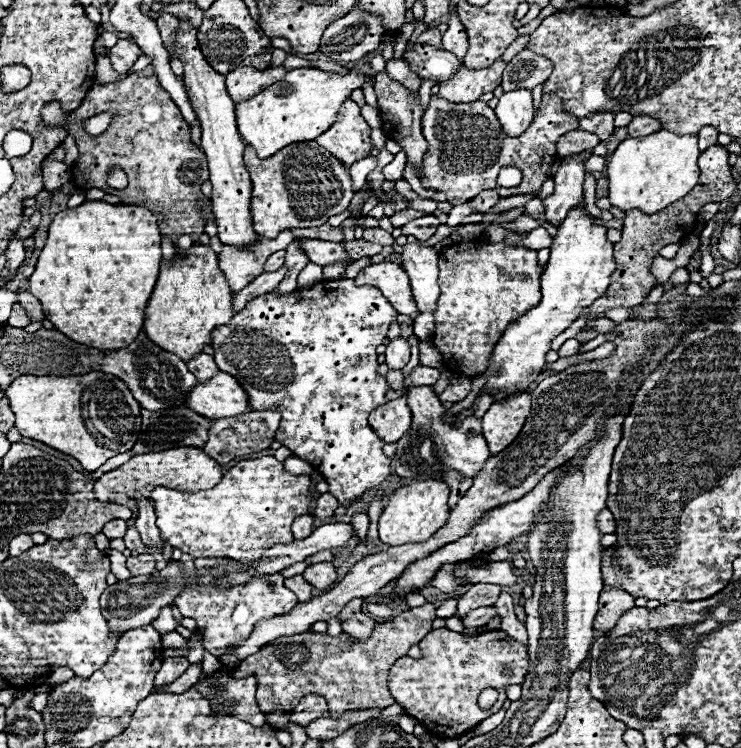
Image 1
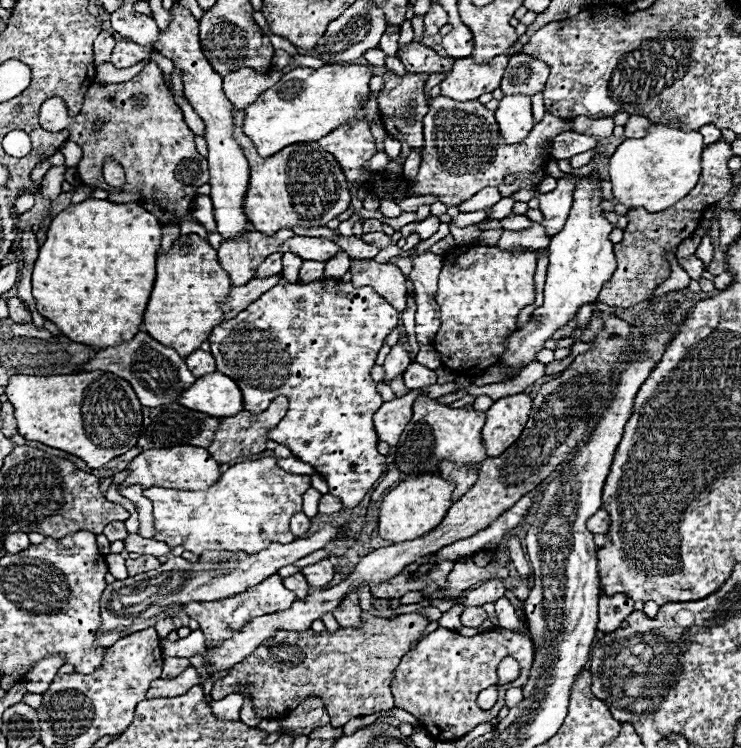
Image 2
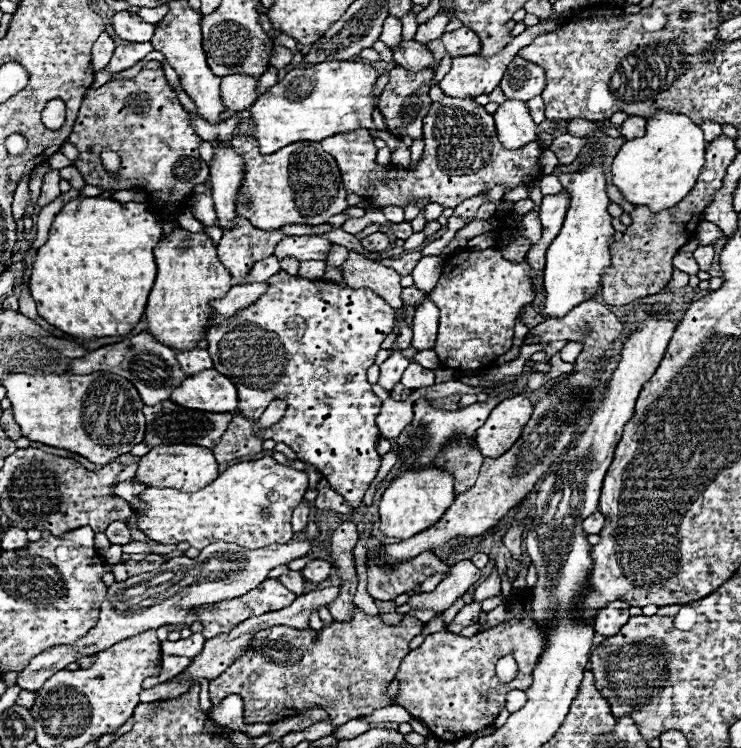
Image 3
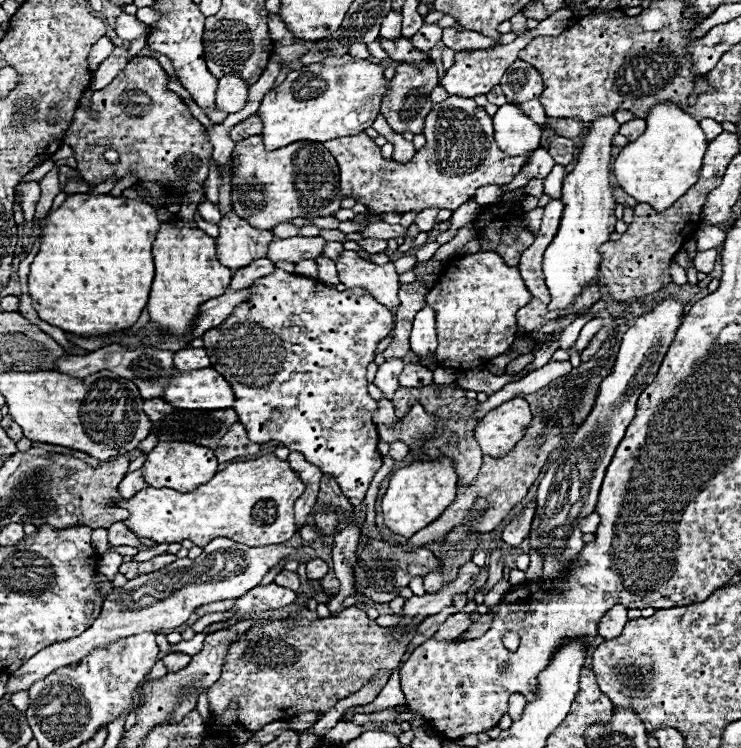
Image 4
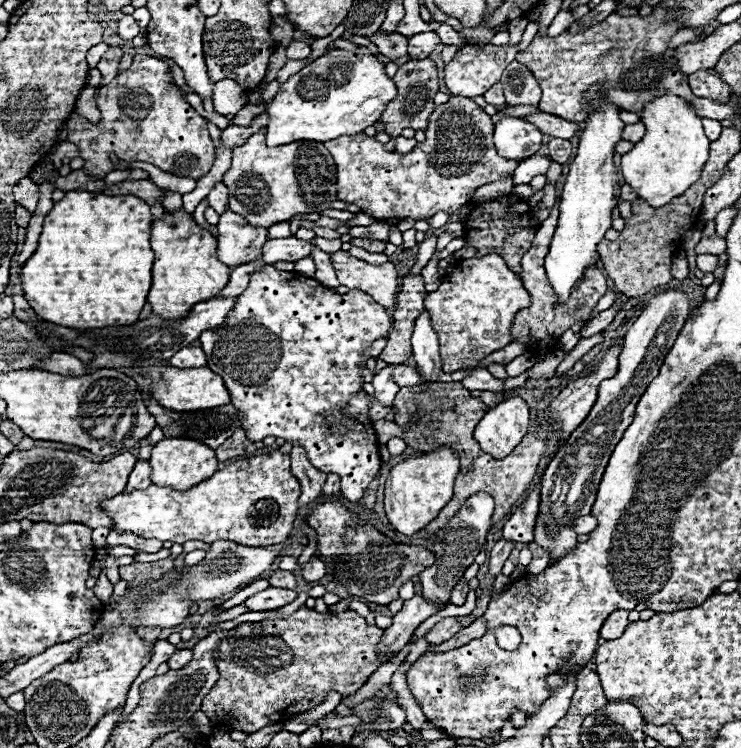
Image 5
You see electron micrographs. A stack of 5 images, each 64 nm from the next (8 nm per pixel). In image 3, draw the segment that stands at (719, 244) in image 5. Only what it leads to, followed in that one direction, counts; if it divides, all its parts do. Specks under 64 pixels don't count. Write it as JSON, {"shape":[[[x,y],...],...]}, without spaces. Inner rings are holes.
{"shape":[[[700,222],[698,230],[696,230],[696,238],[700,242],[700,246],[714,246],[720,238],[724,238],[724,232],[720,232],[720,228],[716,224],[710,222]]]}

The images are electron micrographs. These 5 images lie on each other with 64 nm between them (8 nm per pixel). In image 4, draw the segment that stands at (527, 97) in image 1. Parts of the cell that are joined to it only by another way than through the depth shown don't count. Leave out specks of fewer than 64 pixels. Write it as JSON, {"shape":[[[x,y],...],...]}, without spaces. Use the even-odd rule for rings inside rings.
{"shape":[[[504,104],[494,114],[494,138],[508,156],[534,152],[540,146],[542,128],[518,110],[518,104]]]}

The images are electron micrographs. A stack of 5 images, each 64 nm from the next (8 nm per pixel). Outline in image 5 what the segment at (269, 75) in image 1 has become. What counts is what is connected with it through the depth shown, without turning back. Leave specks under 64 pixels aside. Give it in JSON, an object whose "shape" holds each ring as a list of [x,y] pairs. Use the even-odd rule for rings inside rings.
{"shape":[[[222,80],[214,84],[212,90],[212,100],[214,100],[214,110],[222,116],[234,116],[246,106],[248,98],[242,92],[240,86],[236,86],[232,80]]]}

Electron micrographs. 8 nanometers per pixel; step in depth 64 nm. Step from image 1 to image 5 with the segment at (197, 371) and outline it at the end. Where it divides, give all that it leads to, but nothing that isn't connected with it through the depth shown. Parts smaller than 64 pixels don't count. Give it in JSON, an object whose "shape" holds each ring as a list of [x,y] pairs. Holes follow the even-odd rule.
{"shape":[[[188,346],[188,348],[178,350],[168,360],[168,364],[170,366],[176,366],[176,368],[200,368],[200,366],[206,366],[206,354],[202,352],[202,348]]]}

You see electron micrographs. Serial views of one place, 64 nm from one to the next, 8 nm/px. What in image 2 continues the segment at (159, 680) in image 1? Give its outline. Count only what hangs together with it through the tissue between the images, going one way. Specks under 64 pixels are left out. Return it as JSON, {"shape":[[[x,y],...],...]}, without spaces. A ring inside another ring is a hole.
{"shape":[[[164,658],[164,666],[162,666],[162,680],[172,680],[178,674],[182,674],[186,668],[190,666],[188,658]]]}

